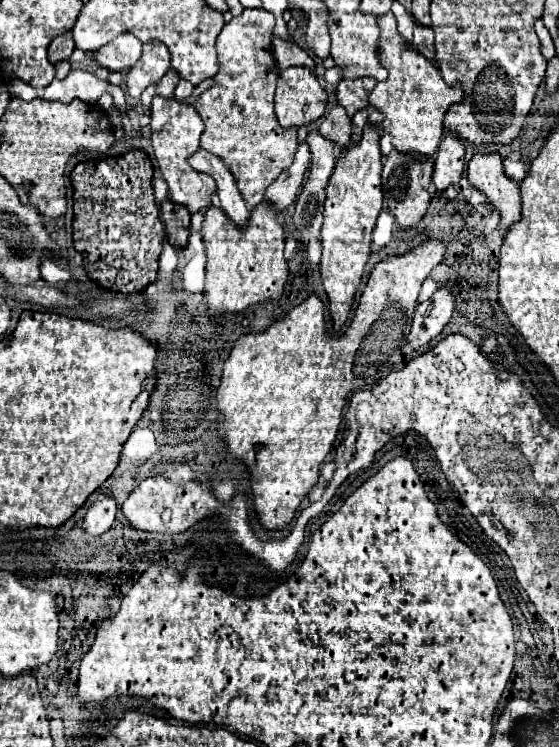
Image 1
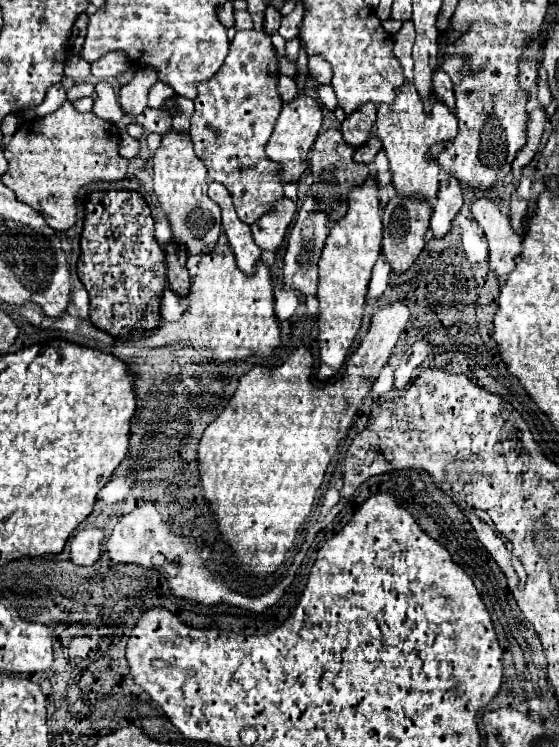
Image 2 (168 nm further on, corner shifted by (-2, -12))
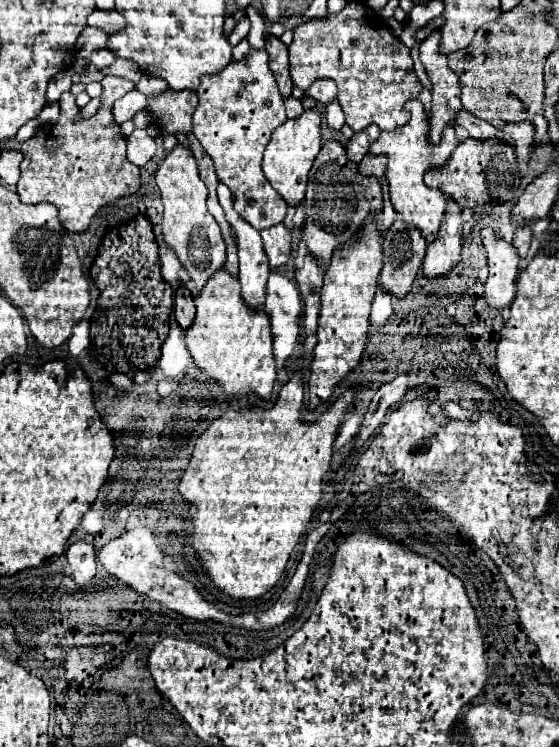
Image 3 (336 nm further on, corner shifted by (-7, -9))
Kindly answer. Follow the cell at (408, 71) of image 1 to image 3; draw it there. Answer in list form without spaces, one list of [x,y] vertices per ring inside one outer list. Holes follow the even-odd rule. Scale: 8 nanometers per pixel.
[[[411,99],[403,107],[405,107],[405,111],[411,113],[411,119],[403,127],[397,127],[393,131],[381,131],[379,139],[371,145],[369,153],[373,153],[373,155],[385,153],[389,157],[385,177],[389,181],[391,203],[405,217],[405,223],[409,227],[421,229],[421,233],[425,235],[425,239],[431,241],[431,237],[437,233],[441,217],[445,213],[447,195],[441,189],[427,187],[425,181],[423,181],[423,173],[431,165],[443,165],[451,157],[451,153],[455,151],[455,147],[457,147],[459,141],[455,137],[455,127],[449,123],[443,129],[441,141],[439,143],[431,143],[429,141],[429,117],[425,113],[423,103],[419,99]]]

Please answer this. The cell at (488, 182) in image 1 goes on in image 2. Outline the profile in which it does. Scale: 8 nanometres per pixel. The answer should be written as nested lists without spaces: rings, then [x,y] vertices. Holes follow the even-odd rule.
[[[486,196],[476,198],[470,210],[488,240],[488,266],[504,284],[514,268],[514,258],[522,250],[522,238],[510,228],[510,218],[502,216],[500,208]]]

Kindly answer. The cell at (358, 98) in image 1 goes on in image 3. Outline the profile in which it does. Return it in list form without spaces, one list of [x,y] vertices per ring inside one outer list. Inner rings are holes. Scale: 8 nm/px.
[[[369,125],[369,127],[353,133],[353,137],[347,143],[347,157],[351,161],[359,163],[367,155],[369,145],[379,137],[379,133],[381,133],[381,129],[377,129],[377,125]]]

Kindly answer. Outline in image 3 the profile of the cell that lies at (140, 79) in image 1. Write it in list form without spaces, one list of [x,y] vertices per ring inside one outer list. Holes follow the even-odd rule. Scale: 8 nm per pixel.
[[[131,89],[119,101],[115,101],[115,105],[113,105],[113,117],[121,125],[123,121],[131,119],[141,109],[147,109],[147,97],[139,89]]]

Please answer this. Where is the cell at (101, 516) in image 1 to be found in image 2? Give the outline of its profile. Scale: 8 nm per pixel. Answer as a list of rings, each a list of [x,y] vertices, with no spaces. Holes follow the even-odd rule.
[[[100,528],[78,530],[70,542],[70,560],[76,566],[92,566],[102,554],[104,538],[104,530]]]

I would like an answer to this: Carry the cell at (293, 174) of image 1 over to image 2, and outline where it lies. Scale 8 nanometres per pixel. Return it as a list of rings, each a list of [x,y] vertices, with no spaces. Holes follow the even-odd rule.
[[[282,198],[268,216],[262,216],[256,224],[252,224],[254,242],[266,252],[278,252],[294,214],[296,204],[288,198]]]

